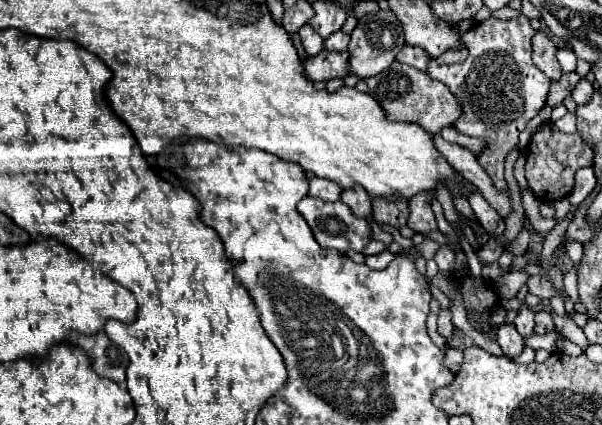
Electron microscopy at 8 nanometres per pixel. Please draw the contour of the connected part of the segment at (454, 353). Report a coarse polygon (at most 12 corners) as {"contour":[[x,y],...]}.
{"contour":[[458,348],[446,352],[446,366],[458,372],[464,352]]}

